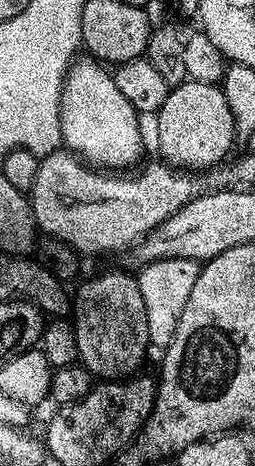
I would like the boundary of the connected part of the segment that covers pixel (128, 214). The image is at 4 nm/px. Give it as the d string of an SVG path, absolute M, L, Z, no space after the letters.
M62 148L40 159L37 181L31 191L33 217L37 225L57 240L64 240L77 247L82 255L105 254L116 246L136 244L156 226L163 224L173 214L183 209L199 194L193 183L194 175L178 170L164 161L156 160L150 166L142 165L136 172L106 172L94 168L78 158L72 150Z

